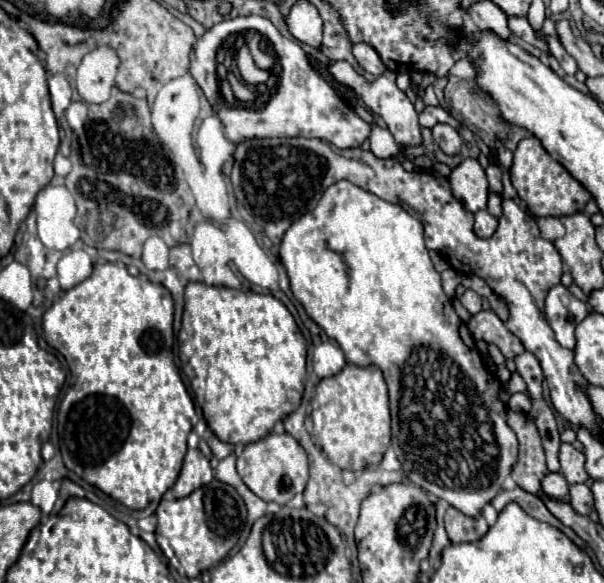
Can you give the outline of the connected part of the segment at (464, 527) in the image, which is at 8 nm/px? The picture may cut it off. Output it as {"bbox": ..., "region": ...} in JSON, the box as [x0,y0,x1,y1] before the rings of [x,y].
{"bbox":[445,508,489,544],"region":[[[455,508],[447,510],[445,528],[447,528],[447,534],[449,534],[453,544],[457,544],[457,542],[475,542],[475,540],[483,538],[487,534],[487,530],[489,530],[483,516],[473,520],[473,518],[461,514]]]}

